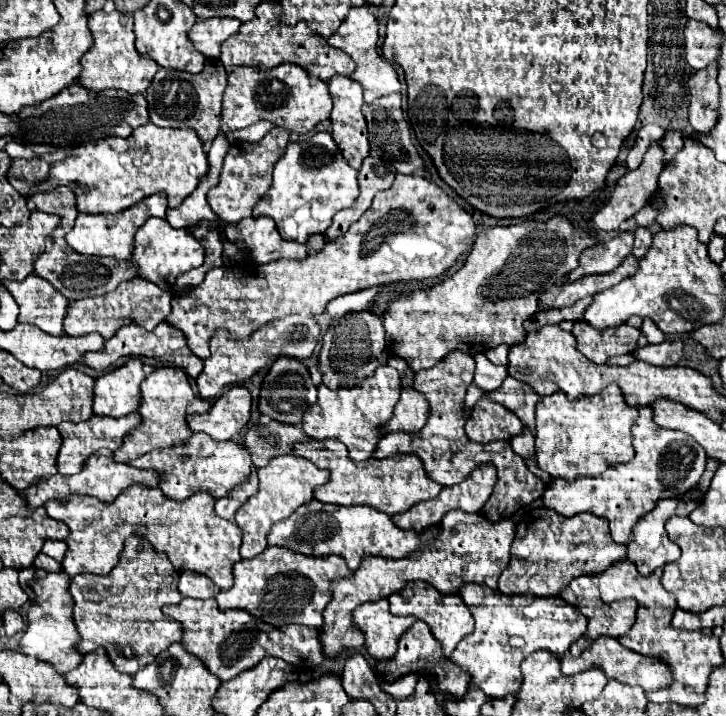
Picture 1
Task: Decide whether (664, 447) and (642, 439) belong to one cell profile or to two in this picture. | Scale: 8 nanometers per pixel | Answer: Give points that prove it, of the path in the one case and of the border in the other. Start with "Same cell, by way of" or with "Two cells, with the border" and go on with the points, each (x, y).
Same cell, by way of (653, 441)

